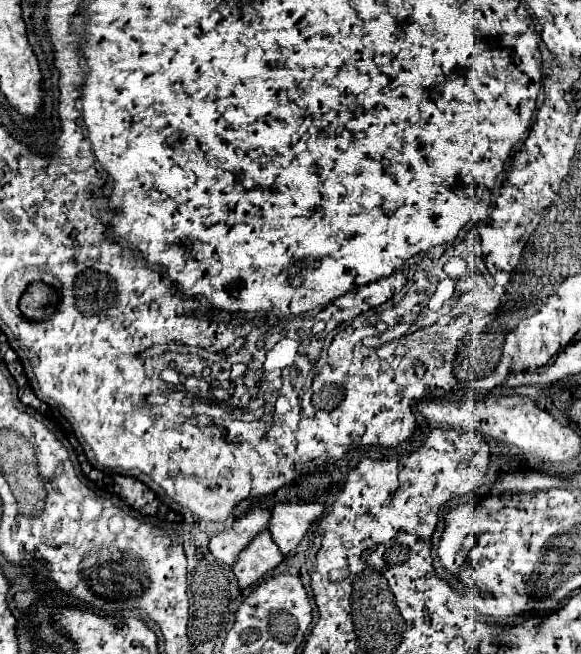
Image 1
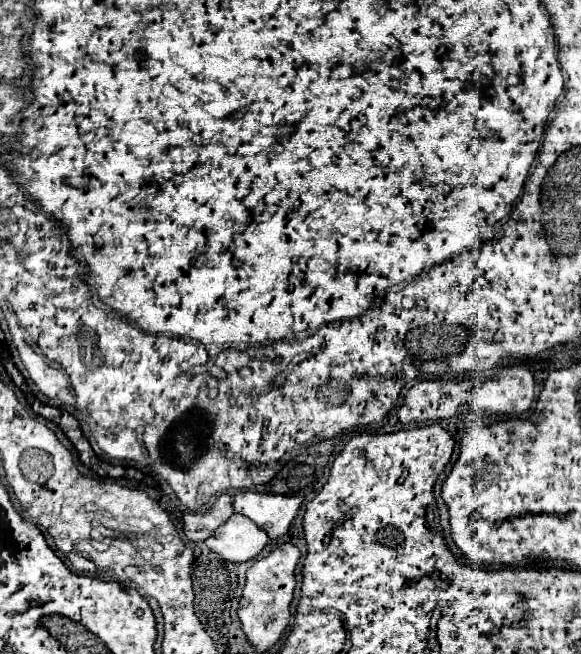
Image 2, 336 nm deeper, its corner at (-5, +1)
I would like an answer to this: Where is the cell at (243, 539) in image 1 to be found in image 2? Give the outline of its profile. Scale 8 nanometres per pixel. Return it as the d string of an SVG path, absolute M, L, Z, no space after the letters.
M222 494L216 500L216 504L214 504L214 508L210 512L206 512L206 514L190 514L190 512L186 512L184 514L184 534L192 542L204 542L232 514L234 514L234 510L232 510L232 496L230 494Z

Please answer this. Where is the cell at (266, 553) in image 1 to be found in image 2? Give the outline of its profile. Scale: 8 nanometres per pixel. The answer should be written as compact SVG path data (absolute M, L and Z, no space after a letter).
M232 514L232 518L222 524L204 544L222 558L242 564L254 560L268 546L268 542L268 534L264 534L264 530L260 530L260 526L256 526L250 518Z

